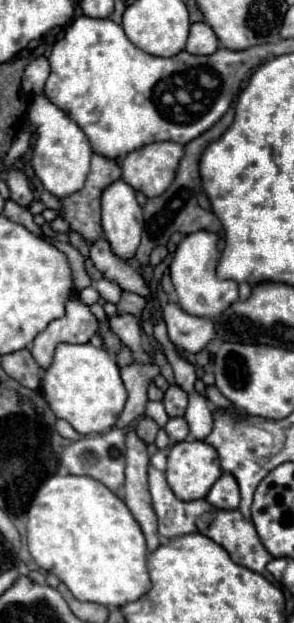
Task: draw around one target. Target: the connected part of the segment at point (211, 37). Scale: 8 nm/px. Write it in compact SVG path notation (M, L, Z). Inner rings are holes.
M197 22L197 24L191 26L189 40L187 40L187 46L185 46L185 50L187 50L189 54L209 56L209 54L213 54L217 48L219 48L219 40L217 40L215 32L213 32L205 22Z

